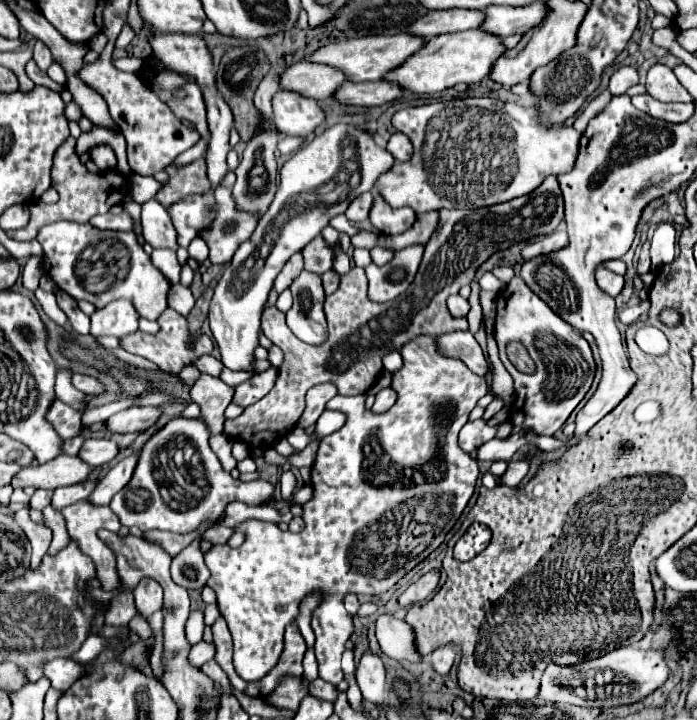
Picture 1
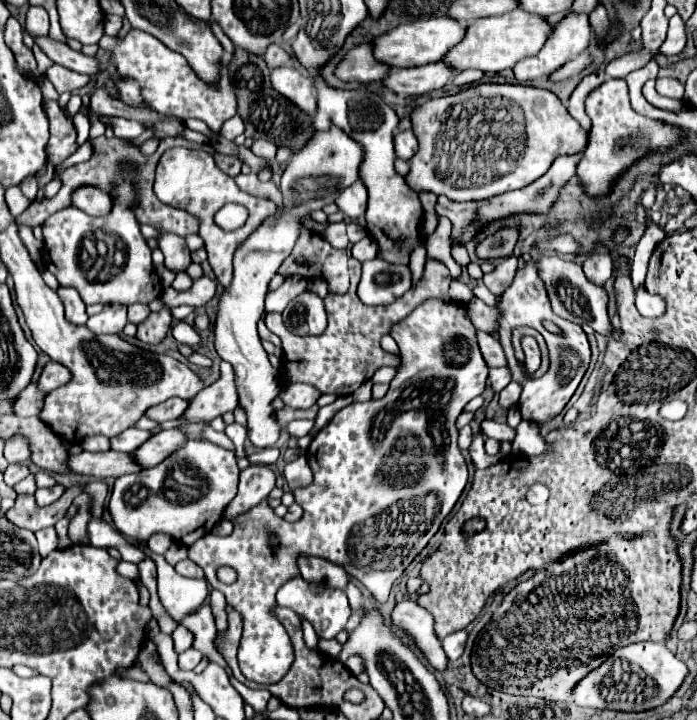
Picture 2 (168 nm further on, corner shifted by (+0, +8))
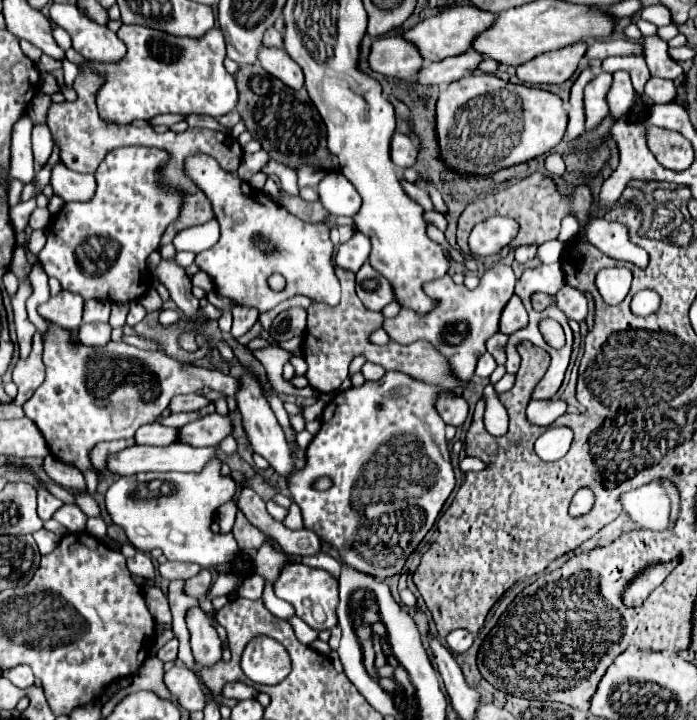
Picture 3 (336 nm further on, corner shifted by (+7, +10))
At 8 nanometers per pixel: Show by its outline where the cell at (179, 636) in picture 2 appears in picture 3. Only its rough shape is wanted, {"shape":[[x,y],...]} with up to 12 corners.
{"shape":[[178,638],[164,644],[158,654],[162,662],[174,662],[178,656]]}

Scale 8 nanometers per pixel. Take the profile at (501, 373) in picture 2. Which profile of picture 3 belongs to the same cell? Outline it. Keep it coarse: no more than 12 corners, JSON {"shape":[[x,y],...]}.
{"shape":[[486,352],[478,358],[476,376],[488,378],[496,360]]}

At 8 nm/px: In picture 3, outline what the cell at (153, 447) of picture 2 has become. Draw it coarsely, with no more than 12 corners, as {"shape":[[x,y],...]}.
{"shape":[[206,414],[182,432],[186,444],[218,446],[234,430],[230,414]]}

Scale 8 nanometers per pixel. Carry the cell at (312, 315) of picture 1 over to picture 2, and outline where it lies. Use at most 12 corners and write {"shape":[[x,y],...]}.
{"shape":[[305,290],[287,304],[283,322],[297,336],[319,336],[325,304]]}

